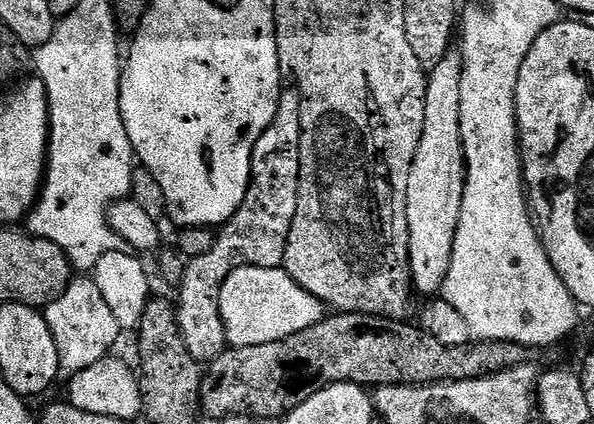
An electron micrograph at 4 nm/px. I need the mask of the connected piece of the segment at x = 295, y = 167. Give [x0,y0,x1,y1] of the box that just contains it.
[175,87,301,363]

